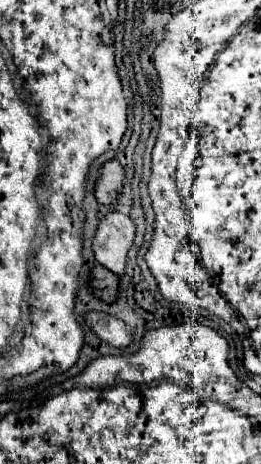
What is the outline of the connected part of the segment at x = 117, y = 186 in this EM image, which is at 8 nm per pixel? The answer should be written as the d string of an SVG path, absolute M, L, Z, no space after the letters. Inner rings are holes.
M117 159L107 161L101 169L99 169L99 179L95 183L95 199L97 203L109 205L115 203L117 195L121 193L123 187L123 167L119 165Z

